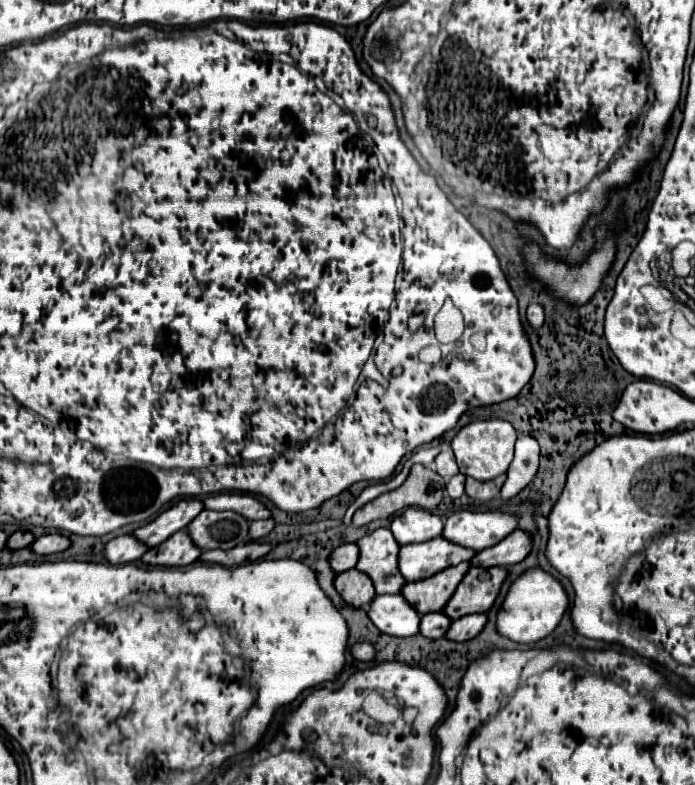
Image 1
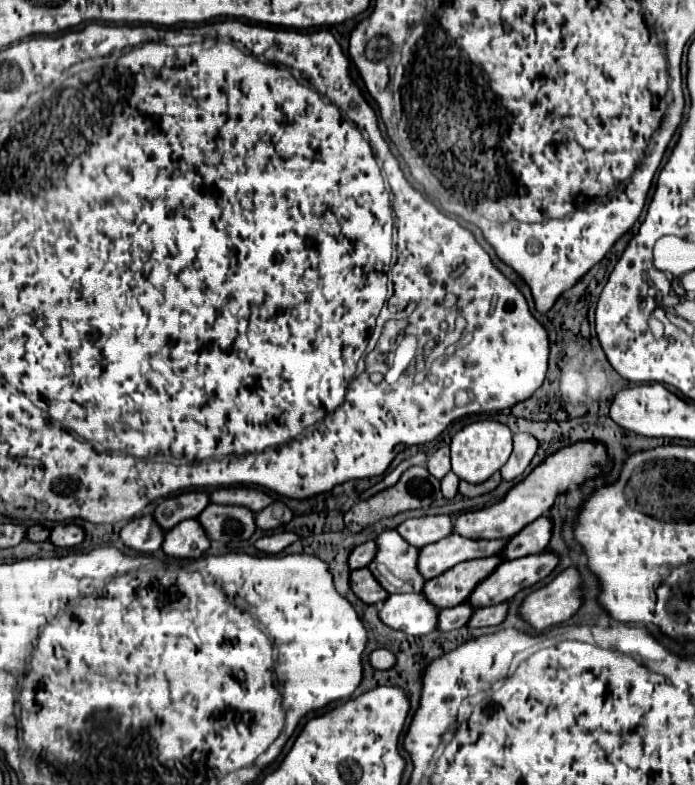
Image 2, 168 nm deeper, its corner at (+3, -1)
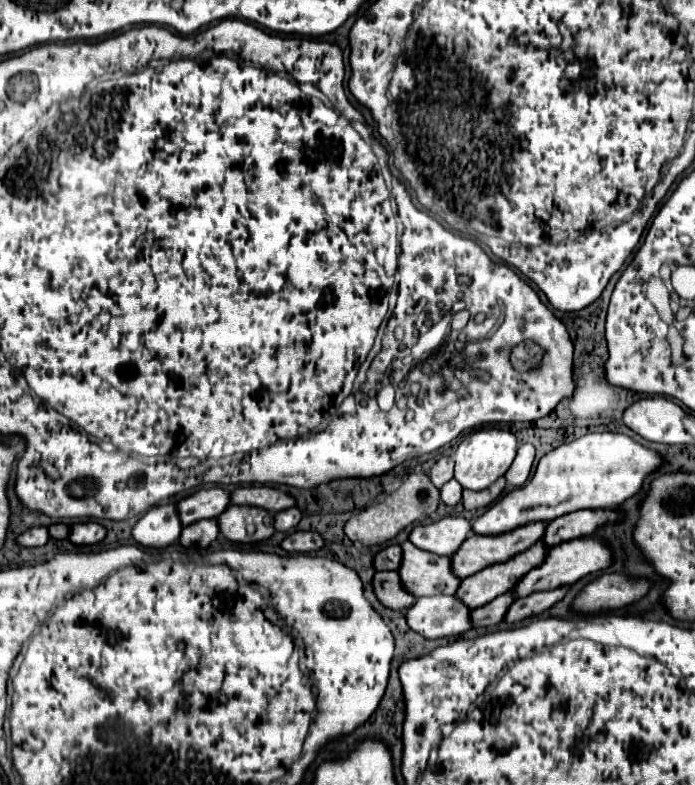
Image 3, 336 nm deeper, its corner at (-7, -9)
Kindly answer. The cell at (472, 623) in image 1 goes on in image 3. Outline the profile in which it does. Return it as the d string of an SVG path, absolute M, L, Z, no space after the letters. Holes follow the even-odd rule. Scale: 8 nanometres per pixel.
M568 585L568 587L558 587L558 589L554 589L554 591L538 591L538 593L534 593L534 595L520 597L520 599L516 599L516 601L512 603L512 607L508 609L506 621L508 621L508 623L514 623L514 621L522 621L522 619L540 615L540 613L548 611L554 603L562 601L568 591L570 591L570 585Z

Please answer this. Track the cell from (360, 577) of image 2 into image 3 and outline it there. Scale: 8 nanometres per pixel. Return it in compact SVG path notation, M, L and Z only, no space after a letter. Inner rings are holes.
M378 571L374 577L374 593L390 609L408 609L416 601L414 595L402 591L398 571Z

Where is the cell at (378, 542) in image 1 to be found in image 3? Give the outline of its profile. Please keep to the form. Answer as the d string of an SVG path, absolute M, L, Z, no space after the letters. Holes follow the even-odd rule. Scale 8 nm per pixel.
M410 541L402 543L402 565L398 569L402 585L414 597L424 595L454 595L462 583L452 571L450 557L440 557L430 551L422 551Z

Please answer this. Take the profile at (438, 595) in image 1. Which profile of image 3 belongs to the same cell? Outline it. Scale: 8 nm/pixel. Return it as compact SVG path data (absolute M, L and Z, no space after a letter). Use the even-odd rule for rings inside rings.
M538 541L530 549L514 555L512 559L490 565L466 577L456 595L462 597L470 609L482 607L492 599L496 599L498 595L512 591L518 579L522 579L522 575L526 575L546 559L546 553L548 553L548 547L542 541Z

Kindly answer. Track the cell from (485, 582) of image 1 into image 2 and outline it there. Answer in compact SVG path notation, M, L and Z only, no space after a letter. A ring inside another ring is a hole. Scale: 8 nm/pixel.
M540 553L520 557L516 561L502 561L484 581L476 585L470 599L466 601L470 607L490 607L508 601L520 589L530 587L552 573L558 559L554 553Z

